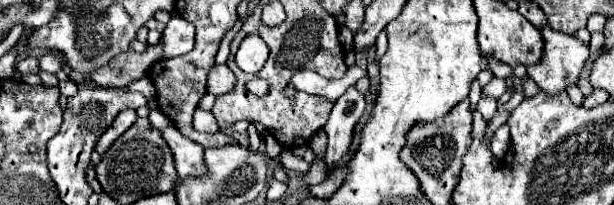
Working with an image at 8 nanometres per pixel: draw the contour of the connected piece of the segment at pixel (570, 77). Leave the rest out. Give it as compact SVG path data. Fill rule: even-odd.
M544 25L540 33L544 39L542 59L536 65L528 67L528 75L540 89L556 95L558 91L564 91L568 85L578 81L590 47L574 35L556 31L550 25Z

